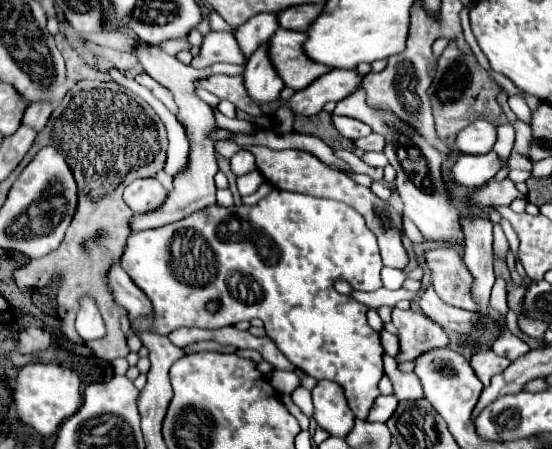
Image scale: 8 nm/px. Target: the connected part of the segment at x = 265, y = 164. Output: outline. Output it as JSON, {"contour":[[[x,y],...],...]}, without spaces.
{"contour":[[[231,140],[215,142],[215,150],[223,158],[231,158],[239,150],[249,150],[255,156],[257,170],[277,190],[311,194],[315,198],[333,198],[333,200],[339,200],[339,202],[345,202],[345,204],[353,206],[365,218],[367,228],[377,236],[383,264],[389,266],[389,268],[399,268],[399,270],[403,270],[409,264],[409,256],[407,256],[407,250],[405,250],[403,240],[401,240],[401,226],[403,226],[401,224],[401,212],[393,210],[393,206],[389,202],[377,198],[371,192],[371,188],[359,186],[357,182],[353,182],[345,172],[323,164],[319,158],[315,158],[313,154],[309,154],[305,150],[271,150],[267,146],[239,146]]]}

